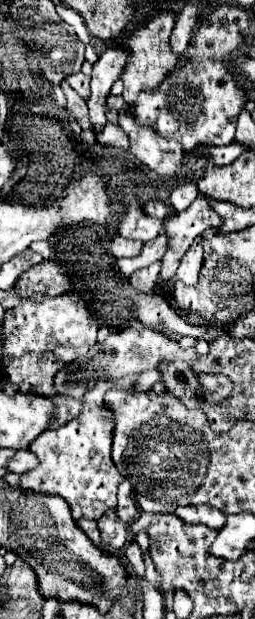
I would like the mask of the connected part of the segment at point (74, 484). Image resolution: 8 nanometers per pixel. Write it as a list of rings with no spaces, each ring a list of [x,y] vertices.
[[[127,376],[115,382],[97,382],[83,396],[83,410],[77,418],[57,430],[43,432],[33,440],[29,452],[37,456],[37,468],[21,474],[19,488],[33,490],[37,494],[61,496],[73,514],[73,520],[89,518],[99,520],[109,508],[117,508],[117,488],[125,480],[111,460],[113,438],[113,414],[103,406],[103,394],[109,388],[129,388],[137,376]]]

